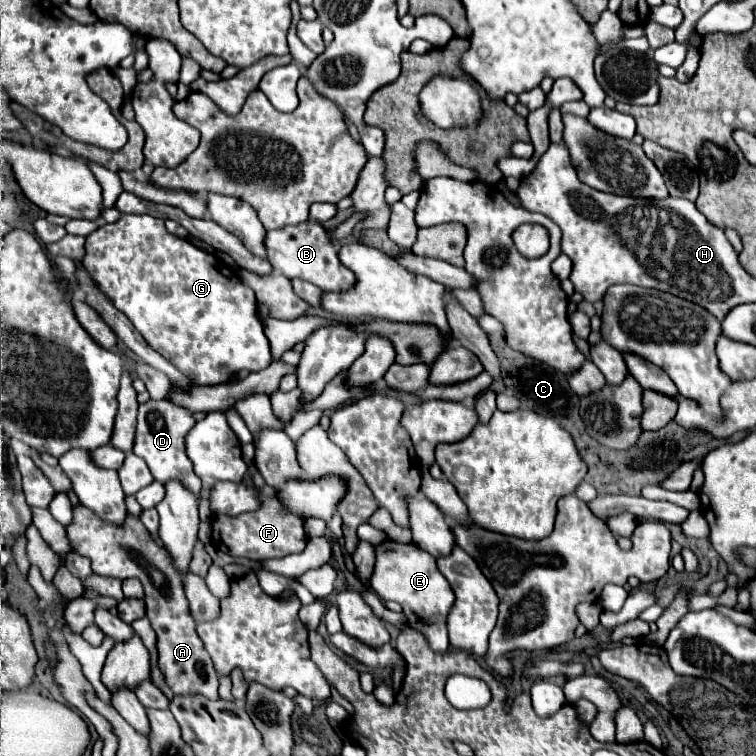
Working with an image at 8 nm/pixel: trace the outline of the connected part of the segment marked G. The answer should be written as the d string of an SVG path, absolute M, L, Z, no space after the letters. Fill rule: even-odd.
M123 215L115 223L97 227L87 235L83 265L145 341L163 357L171 359L185 375L193 377L197 385L229 383L239 371L259 371L273 361L255 293L215 255L195 247L187 239L171 235L161 219L151 215Z

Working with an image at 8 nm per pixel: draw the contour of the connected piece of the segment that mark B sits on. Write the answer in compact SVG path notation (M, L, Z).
M305 221L299 225L267 231L265 249L267 249L267 261L275 267L277 273L289 279L301 277L305 281L313 281L313 285L317 285L321 291L345 291L355 281L353 273L349 273L349 269L341 265L337 257L337 247L329 243L329 239L325 237L323 225L315 221Z

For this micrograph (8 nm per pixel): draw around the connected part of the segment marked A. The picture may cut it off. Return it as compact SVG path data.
M73 505L73 521L65 527L69 545L75 553L87 557L91 561L93 573L117 579L137 577L145 587L145 603L147 617L157 633L157 651L159 651L159 667L167 677L169 687L175 695L179 693L205 693L205 697L217 695L217 671L209 653L203 647L195 631L195 621L189 617L189 603L185 601L183 581L173 569L169 555L163 547L155 545L149 531L141 523L141 519L127 513L123 525L115 525L103 521L85 505Z

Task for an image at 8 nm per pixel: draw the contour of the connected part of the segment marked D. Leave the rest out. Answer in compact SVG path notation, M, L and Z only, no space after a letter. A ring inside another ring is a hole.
M147 401L139 405L137 415L137 435L133 453L149 465L153 477L159 483L167 483L171 479L181 481L191 493L201 491L201 481L193 473L193 465L189 465L189 457L185 457L185 435L193 429L195 417L189 409L181 405L173 405L171 401Z

